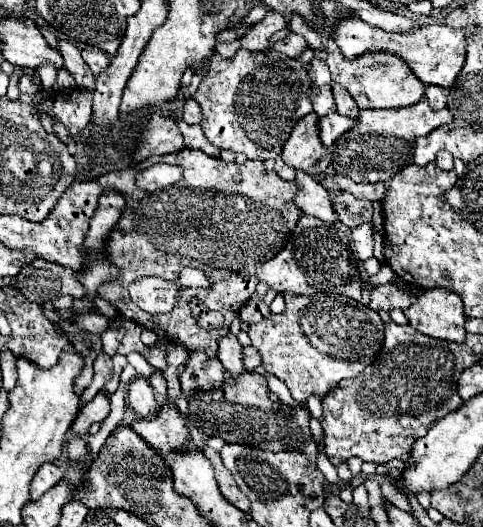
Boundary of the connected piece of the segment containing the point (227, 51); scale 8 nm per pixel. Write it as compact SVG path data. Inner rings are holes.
M236 39L231 43L221 43L216 46L216 52L221 55L224 59L231 58L235 52L240 49L240 41Z

